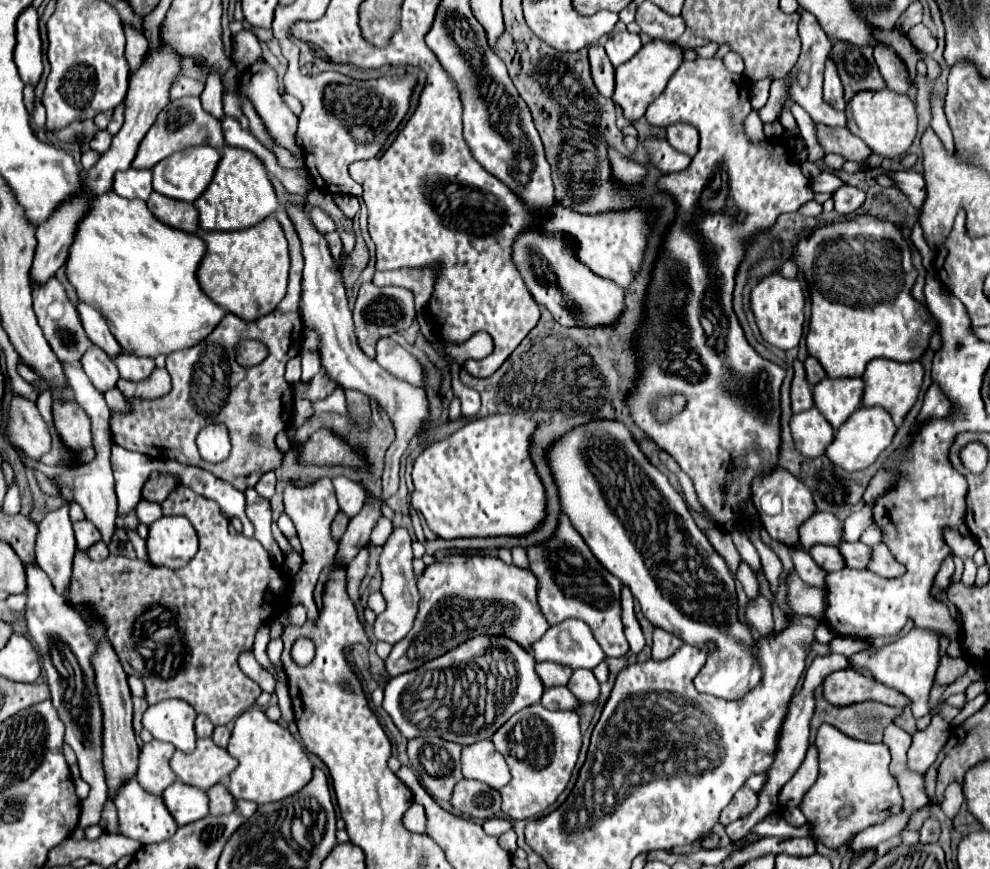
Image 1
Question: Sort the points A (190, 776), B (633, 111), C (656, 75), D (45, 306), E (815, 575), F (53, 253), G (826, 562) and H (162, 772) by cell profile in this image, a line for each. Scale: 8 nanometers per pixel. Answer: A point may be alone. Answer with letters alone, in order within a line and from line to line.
A
B C
D
E
F
G
H

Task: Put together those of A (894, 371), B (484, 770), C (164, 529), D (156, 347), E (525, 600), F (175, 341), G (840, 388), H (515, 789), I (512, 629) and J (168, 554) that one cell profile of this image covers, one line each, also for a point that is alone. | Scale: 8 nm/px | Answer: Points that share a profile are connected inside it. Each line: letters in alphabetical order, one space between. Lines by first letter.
A
B
C J
D F
E I
G
H

